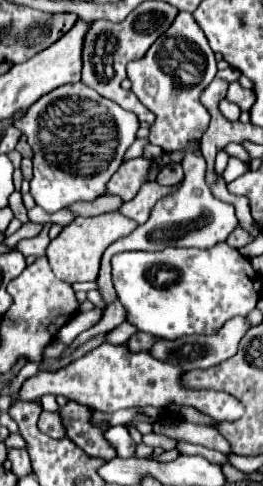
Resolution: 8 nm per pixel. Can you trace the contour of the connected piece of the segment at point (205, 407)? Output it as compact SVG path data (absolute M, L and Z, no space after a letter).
M105 343L103 347L97 347L95 351L89 351L87 355L71 361L67 367L61 367L61 371L39 373L35 377L29 377L19 389L19 399L37 401L43 395L51 393L51 395L63 395L67 399L73 399L77 403L83 403L103 413L113 413L117 409L141 407L141 405L167 409L169 403L177 403L177 405L191 405L201 413L211 415L215 421L235 421L243 415L243 405L229 393L183 389L179 385L179 375L181 369L173 367L171 363L157 361L149 353L143 351L131 353L123 345Z

